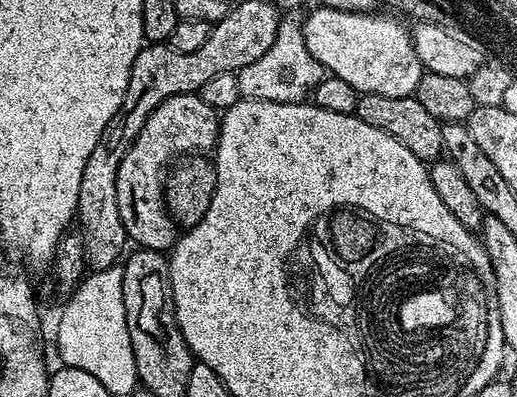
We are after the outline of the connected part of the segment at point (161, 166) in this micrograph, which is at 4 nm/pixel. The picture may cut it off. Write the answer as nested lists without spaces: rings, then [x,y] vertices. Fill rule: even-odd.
[[[200,93],[171,96],[163,100],[151,116],[147,116],[143,130],[135,136],[123,160],[119,160],[119,172],[115,176],[119,220],[125,229],[126,239],[134,247],[162,252],[172,250],[179,237],[179,226],[166,206],[167,171],[171,163],[182,156],[212,151],[216,147],[219,131],[218,111],[213,110],[211,104],[203,104]]]

